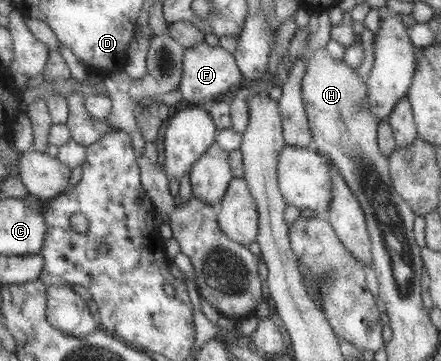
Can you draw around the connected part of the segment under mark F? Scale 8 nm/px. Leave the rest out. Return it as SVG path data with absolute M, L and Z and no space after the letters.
M204 42L195 48L188 48L186 54L186 73L182 87L184 98L199 105L208 103L219 94L226 94L240 86L243 71L238 58L223 46L213 46Z

